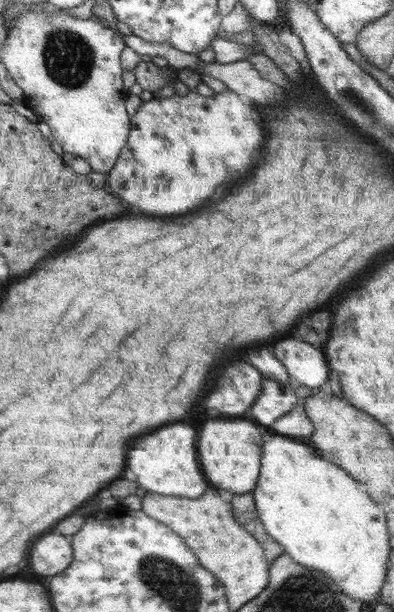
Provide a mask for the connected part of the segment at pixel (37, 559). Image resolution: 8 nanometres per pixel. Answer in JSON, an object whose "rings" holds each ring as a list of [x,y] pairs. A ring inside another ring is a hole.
{"rings":[[[48,533],[34,545],[30,567],[40,575],[58,575],[73,563],[73,542],[65,534]]]}

